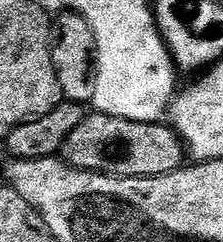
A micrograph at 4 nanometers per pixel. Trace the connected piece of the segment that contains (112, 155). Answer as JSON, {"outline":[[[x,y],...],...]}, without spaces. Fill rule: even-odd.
{"outline":[[[88,112],[82,124],[70,132],[62,158],[69,166],[95,174],[109,174],[115,178],[157,178],[185,165],[186,147],[176,129],[163,121],[135,122]]]}

